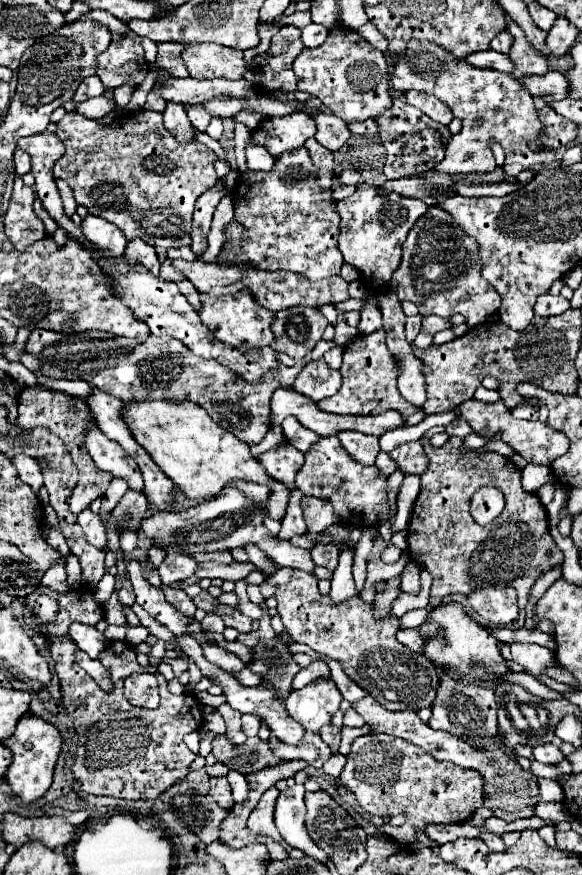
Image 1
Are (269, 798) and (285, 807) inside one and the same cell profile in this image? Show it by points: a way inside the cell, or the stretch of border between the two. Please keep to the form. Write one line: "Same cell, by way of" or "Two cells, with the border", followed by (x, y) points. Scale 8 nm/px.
Two cells, with the border (280, 791), (275, 806), (276, 827), (286, 843), (303, 851), (306, 856)

